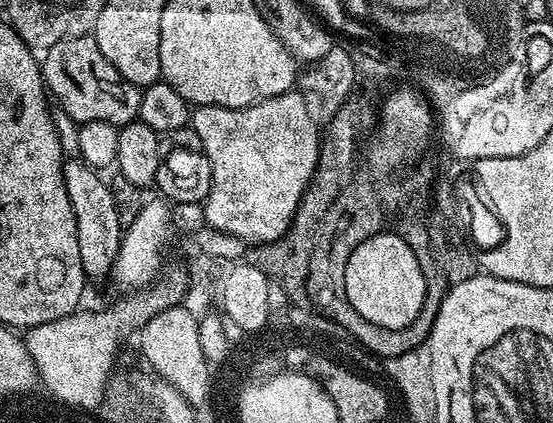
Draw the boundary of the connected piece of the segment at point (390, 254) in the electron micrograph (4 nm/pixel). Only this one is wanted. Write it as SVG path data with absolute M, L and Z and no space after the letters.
M375 232L353 251L345 267L345 288L349 303L356 308L357 314L377 327L403 328L413 323L419 312L425 308L426 301L423 300L427 297L427 277L423 274L424 262L419 261L417 255L413 255L411 245L405 243L405 239L398 232L389 232Z

